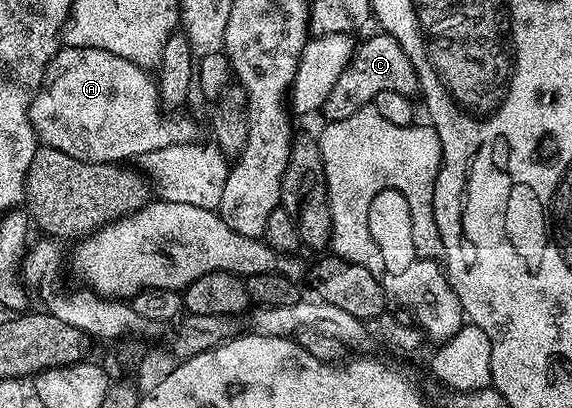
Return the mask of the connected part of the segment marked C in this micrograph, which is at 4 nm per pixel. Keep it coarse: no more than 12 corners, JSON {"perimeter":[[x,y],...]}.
{"perimeter":[[391,36],[358,46],[323,108],[346,119],[384,91],[413,97],[417,74]]}

